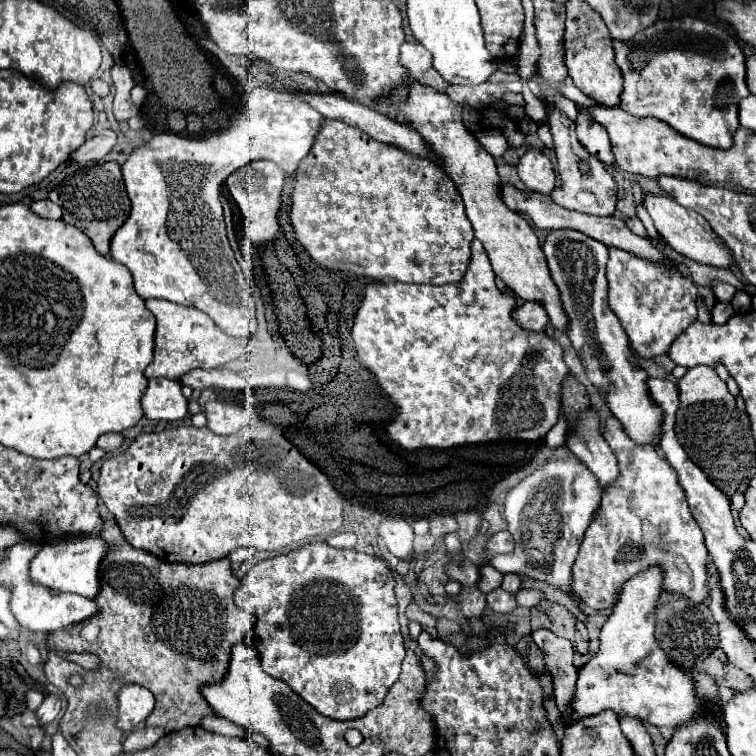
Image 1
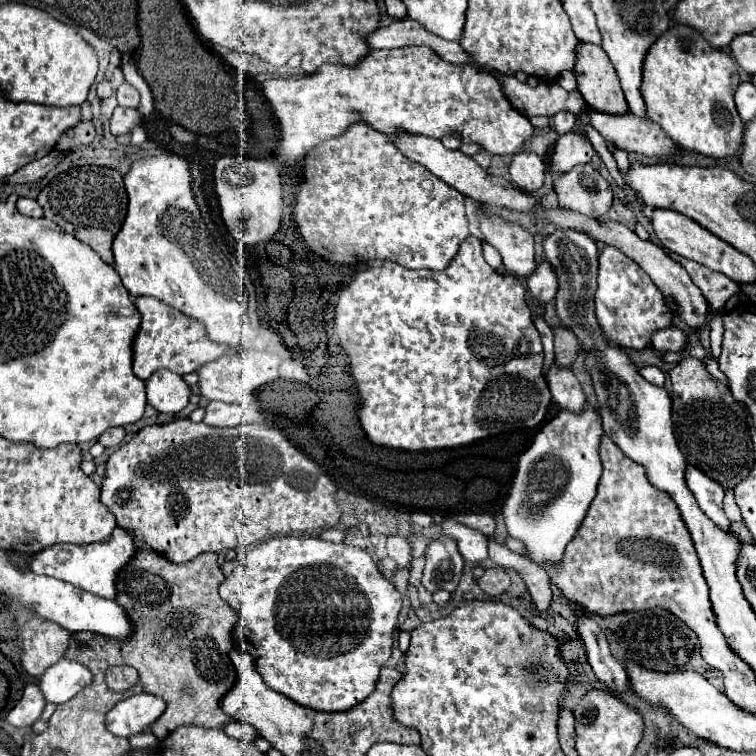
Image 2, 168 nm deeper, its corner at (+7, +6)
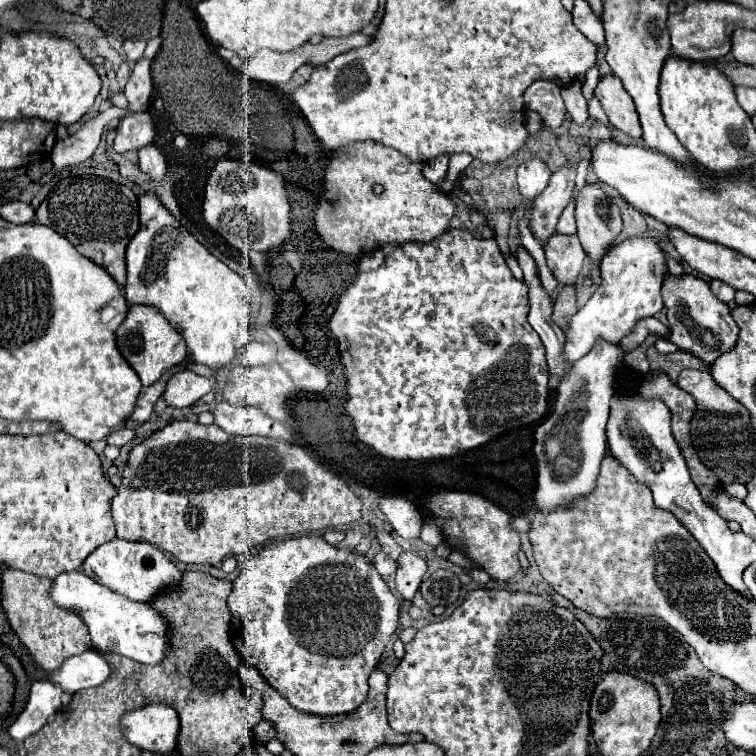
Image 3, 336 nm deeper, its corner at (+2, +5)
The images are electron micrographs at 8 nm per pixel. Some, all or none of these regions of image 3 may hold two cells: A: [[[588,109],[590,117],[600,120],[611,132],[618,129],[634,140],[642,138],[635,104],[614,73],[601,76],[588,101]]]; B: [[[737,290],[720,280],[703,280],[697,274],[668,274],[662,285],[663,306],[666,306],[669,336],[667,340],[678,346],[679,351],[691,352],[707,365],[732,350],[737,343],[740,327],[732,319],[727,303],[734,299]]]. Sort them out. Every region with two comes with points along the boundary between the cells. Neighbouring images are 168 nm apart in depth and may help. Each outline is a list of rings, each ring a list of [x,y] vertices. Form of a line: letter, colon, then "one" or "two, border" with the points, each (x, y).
A: two, border (593, 95), (601, 104), (608, 123), (614, 129)
B: two, border (708, 282), (709, 289), (726, 303)

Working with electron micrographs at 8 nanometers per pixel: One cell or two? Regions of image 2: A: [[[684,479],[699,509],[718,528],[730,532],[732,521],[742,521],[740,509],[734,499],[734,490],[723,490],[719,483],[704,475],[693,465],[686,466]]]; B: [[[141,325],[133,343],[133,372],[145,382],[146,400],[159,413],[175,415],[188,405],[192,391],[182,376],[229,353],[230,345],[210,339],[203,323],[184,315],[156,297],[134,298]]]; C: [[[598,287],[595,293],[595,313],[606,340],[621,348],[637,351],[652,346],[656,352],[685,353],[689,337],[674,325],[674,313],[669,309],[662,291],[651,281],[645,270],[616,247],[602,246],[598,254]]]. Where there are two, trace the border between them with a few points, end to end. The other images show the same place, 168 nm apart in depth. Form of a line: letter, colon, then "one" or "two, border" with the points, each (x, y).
A: two, border (726, 490), (722, 499), (722, 508), (730, 522)
B: two, border (181, 376), (176, 372), (160, 368), (155, 370), (145, 381)
C: two, border (672, 327), (657, 330), (650, 337), (651, 345)

